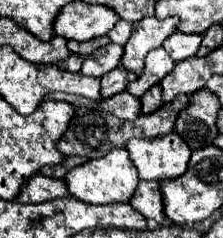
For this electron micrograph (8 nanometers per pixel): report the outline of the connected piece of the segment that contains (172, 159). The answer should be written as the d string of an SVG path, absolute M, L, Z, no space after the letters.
M170 132L152 140L130 140L126 144L134 166L138 168L140 180L172 180L186 172L190 162L190 148Z

